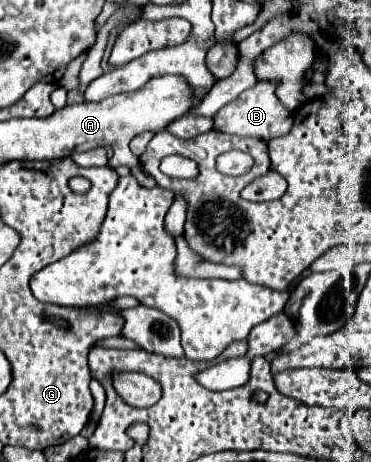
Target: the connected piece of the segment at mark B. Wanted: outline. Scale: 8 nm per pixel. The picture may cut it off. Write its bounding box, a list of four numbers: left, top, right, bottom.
[217,81,291,141]

